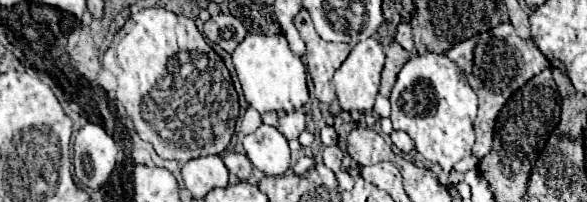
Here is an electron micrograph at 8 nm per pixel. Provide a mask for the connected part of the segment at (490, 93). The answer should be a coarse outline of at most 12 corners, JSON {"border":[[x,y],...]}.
{"border":[[510,23],[446,51],[478,95],[472,153],[506,99],[550,67]]}

